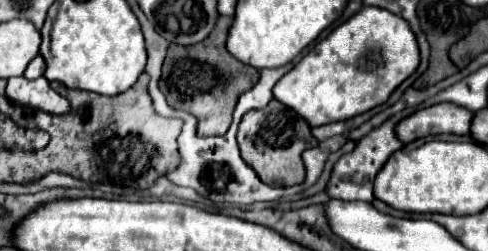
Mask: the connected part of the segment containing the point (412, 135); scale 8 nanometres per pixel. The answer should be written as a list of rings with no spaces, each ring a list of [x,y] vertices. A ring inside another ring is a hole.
[[[437,103],[433,107],[419,109],[409,117],[401,119],[395,127],[395,135],[403,143],[411,143],[419,137],[427,135],[467,135],[471,123],[471,111],[453,105],[453,103]]]

